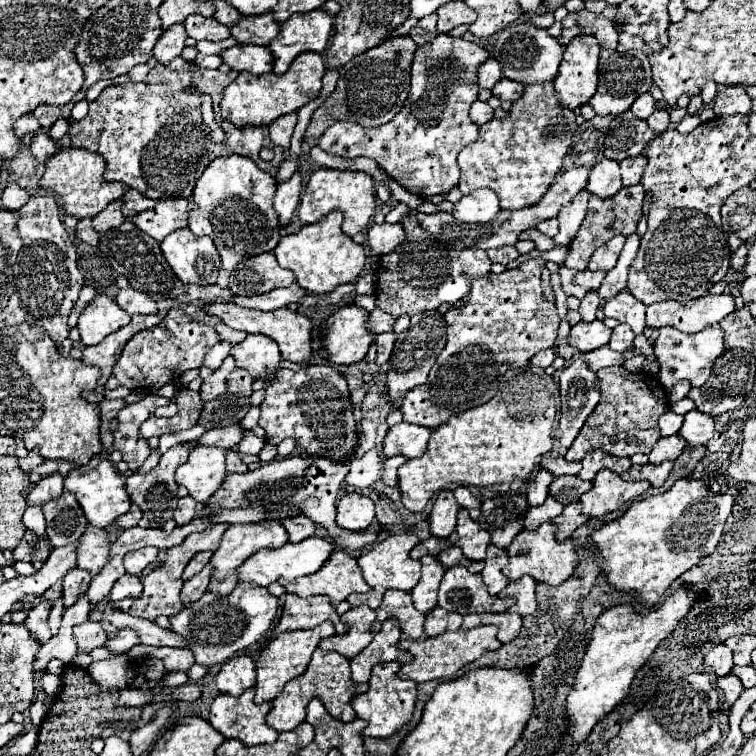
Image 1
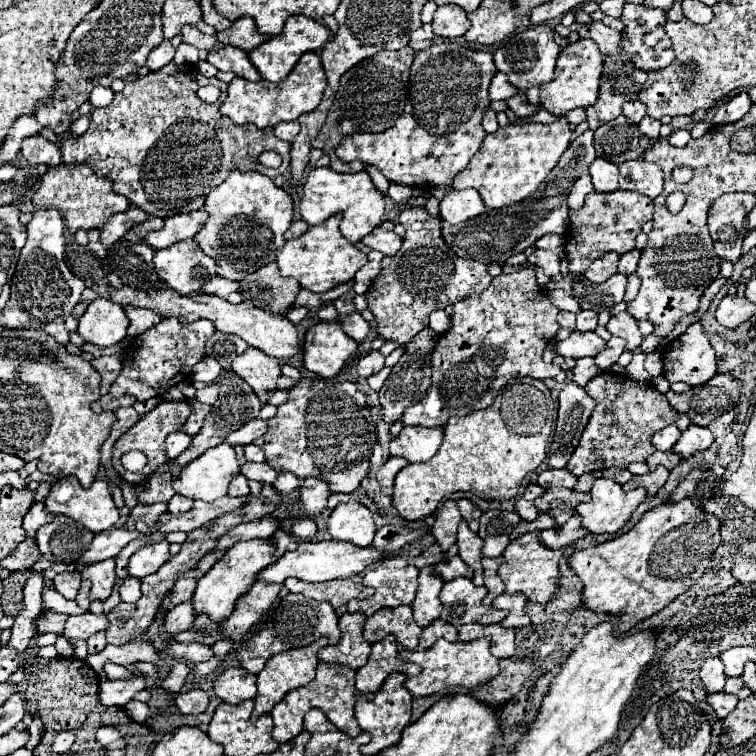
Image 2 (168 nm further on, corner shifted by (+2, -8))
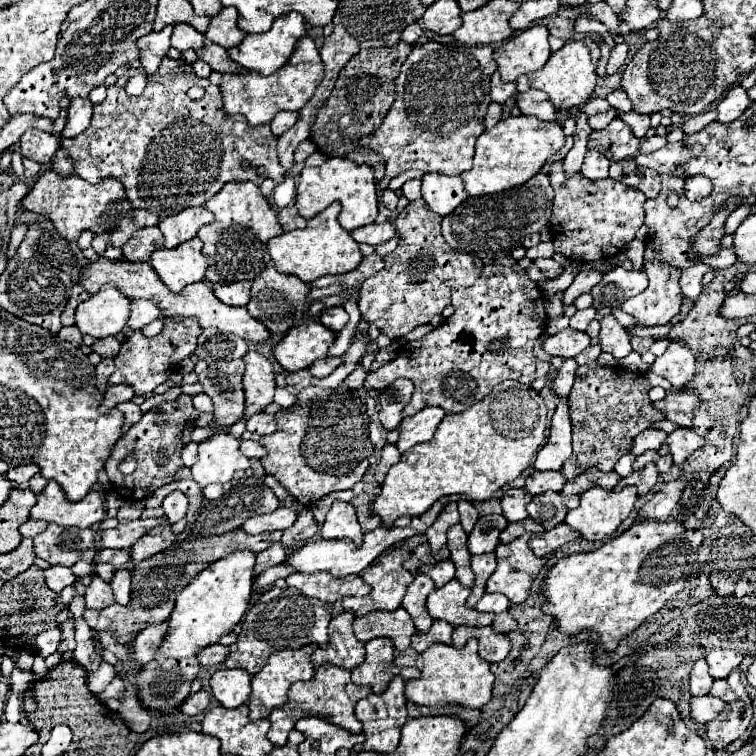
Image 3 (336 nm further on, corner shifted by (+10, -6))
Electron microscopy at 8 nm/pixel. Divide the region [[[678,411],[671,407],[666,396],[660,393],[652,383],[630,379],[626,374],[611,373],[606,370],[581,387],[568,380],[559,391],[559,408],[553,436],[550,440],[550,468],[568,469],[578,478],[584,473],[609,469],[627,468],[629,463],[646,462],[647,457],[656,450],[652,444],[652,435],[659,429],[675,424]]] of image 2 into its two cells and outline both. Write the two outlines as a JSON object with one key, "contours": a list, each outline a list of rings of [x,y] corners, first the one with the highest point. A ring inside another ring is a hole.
{"contours":[[[[606,370],[590,380],[584,389],[596,401],[596,408],[565,467],[577,478],[592,471],[610,467],[627,468],[629,463],[646,462],[656,450],[652,435],[663,427],[675,424],[679,417],[678,411],[652,383],[634,381],[626,374]]],[[[568,380],[559,391],[559,408],[553,436],[550,440],[550,468],[563,469],[574,454],[581,435],[596,408],[589,393]]]]}

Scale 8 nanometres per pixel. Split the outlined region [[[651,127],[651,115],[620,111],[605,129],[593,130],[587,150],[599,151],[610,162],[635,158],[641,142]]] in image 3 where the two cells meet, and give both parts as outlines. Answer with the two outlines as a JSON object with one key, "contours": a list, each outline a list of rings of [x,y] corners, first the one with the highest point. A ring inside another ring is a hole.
{"contours":[[[[620,111],[617,117],[622,119],[623,123],[630,126],[633,135],[643,140],[651,127],[651,115],[640,114],[637,111]]],[[[616,116],[605,129],[592,131],[587,150],[599,151],[610,162],[616,162],[637,157],[641,142],[633,135],[630,126]]]]}

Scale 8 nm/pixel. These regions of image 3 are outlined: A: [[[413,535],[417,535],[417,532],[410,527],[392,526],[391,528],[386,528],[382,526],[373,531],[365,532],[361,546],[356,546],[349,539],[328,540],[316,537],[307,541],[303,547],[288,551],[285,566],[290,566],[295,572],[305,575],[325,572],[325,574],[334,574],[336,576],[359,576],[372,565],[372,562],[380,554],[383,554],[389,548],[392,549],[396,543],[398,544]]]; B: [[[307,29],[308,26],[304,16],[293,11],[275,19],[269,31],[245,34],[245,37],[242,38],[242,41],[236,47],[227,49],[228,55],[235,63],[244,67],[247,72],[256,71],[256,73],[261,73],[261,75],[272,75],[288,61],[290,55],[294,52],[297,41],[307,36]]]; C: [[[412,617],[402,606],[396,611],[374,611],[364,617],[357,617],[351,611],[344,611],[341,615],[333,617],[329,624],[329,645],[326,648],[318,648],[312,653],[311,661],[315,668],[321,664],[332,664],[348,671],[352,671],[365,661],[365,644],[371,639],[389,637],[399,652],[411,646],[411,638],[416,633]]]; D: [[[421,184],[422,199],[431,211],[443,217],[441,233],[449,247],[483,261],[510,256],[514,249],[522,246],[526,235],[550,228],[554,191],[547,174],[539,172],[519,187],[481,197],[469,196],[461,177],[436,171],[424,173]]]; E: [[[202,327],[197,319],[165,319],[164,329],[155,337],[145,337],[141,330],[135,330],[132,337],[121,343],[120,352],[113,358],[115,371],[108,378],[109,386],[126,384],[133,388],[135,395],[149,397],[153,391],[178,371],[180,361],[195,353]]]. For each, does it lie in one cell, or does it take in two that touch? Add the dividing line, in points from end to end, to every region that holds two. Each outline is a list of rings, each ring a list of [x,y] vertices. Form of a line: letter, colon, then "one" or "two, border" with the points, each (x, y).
A: one
B: one
C: two, border (354, 617), (352, 621), (353, 633), (365, 643)
D: two, border (469, 198), (466, 198), (443, 218)
E: one

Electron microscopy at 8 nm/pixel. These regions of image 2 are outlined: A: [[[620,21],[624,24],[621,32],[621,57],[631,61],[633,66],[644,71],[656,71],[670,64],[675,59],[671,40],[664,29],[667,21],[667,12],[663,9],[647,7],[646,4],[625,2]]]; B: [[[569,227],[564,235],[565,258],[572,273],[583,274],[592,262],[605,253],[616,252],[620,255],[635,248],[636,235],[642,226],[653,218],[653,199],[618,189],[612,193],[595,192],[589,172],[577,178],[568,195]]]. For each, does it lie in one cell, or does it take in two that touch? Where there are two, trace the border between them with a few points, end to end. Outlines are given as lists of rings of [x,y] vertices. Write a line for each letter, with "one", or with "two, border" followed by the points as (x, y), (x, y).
A: one
B: two, border (594, 192), (592, 191), (584, 199), (579, 209), (573, 210), (570, 213)

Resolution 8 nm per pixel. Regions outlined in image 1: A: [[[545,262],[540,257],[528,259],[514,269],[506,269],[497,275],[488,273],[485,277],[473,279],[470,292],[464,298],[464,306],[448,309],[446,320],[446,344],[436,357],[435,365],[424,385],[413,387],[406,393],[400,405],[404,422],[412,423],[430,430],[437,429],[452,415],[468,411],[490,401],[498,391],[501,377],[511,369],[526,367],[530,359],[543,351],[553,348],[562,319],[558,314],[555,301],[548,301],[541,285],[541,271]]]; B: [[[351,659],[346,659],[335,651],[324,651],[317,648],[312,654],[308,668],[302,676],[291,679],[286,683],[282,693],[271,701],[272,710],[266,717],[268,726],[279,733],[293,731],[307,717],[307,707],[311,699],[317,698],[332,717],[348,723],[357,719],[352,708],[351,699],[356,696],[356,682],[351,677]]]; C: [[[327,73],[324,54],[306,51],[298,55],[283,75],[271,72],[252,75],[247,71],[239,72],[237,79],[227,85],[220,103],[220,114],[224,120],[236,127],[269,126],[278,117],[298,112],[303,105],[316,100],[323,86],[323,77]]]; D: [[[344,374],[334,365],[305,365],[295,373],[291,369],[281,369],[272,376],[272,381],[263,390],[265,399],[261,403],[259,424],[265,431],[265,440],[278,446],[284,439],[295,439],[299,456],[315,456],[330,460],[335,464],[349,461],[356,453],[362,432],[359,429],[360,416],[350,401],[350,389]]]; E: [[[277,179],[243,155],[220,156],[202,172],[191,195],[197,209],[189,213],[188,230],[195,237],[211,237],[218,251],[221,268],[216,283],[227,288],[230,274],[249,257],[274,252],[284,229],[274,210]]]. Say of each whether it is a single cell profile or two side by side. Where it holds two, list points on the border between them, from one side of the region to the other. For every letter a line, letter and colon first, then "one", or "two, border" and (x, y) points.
A: one
B: one
C: one
D: one
E: one

